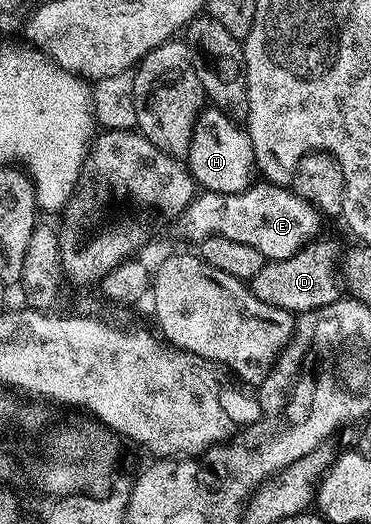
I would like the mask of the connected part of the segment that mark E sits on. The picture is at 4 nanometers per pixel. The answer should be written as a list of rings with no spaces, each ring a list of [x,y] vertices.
[[[253,183],[242,193],[199,193],[181,215],[185,234],[197,242],[220,234],[228,240],[256,248],[267,261],[288,259],[319,237],[324,218],[316,207],[283,185],[261,183]]]

